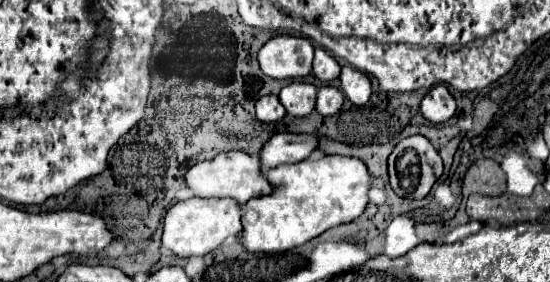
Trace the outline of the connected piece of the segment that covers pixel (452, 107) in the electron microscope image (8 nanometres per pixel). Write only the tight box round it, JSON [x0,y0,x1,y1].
[420,85,456,123]

